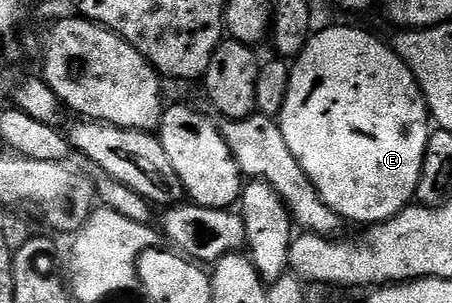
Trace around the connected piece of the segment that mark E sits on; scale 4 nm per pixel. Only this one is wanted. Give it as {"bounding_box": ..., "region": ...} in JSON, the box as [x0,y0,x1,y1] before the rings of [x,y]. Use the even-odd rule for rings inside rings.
{"bounding_box":[277,26,433,226],"region":[[[330,26],[322,31],[316,31],[308,39],[303,51],[299,53],[290,69],[288,92],[285,94],[284,106],[277,119],[281,134],[285,134],[285,142],[293,154],[293,158],[297,158],[301,170],[305,170],[305,174],[313,182],[313,186],[319,191],[319,197],[323,203],[329,205],[337,215],[343,217],[344,221],[351,223],[352,220],[355,224],[363,224],[362,226],[379,224],[383,220],[396,216],[401,209],[408,207],[416,199],[421,170],[423,169],[423,159],[427,153],[427,139],[431,137],[433,131],[432,125],[429,123],[427,102],[424,100],[423,92],[407,63],[397,55],[394,47],[387,45],[386,48],[377,37],[370,36],[369,33],[362,32],[359,28]]]}

